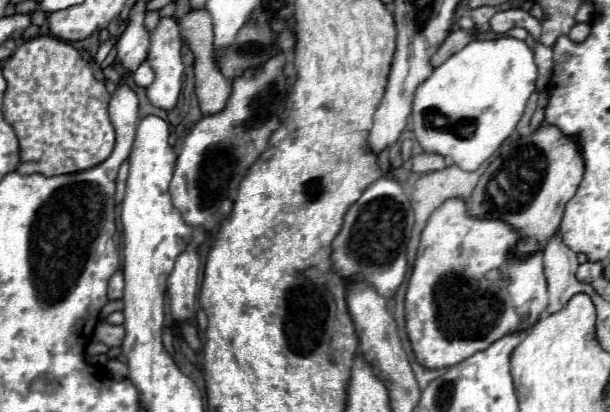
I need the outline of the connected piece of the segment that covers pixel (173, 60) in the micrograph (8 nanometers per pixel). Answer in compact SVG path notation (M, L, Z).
M163 18L151 32L149 64L155 72L155 82L147 88L147 98L153 106L171 112L177 106L185 72L181 60L181 32L173 18Z

